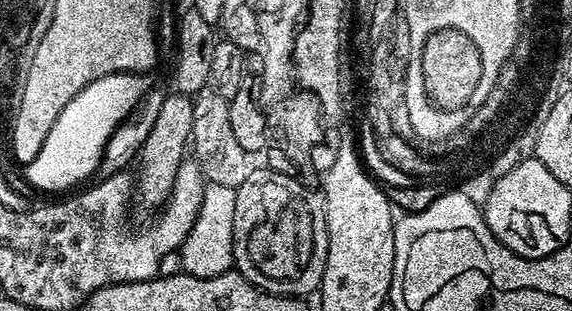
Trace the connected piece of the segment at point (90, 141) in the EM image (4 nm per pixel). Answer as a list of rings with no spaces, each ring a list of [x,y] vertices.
[[[113,72],[86,84],[53,123],[40,154],[25,165],[27,180],[40,190],[60,192],[96,172],[101,167],[103,150],[112,133],[154,87],[151,78],[149,73]]]

